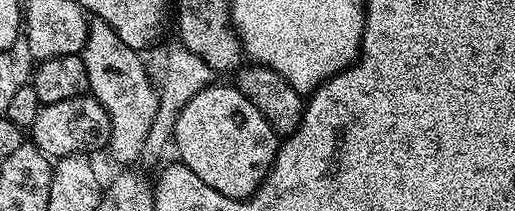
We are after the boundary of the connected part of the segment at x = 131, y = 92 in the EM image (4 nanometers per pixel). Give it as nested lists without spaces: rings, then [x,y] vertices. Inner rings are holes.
[[[93,18],[90,21],[87,44],[80,55],[87,68],[88,91],[92,97],[99,99],[103,104],[104,110],[108,112],[111,120],[111,136],[107,149],[122,166],[132,165],[133,161],[136,163],[140,159],[142,145],[146,142],[147,133],[151,130],[151,125],[155,120],[155,112],[158,111],[158,91],[154,83],[153,86],[151,84],[145,62],[141,59],[144,57],[138,51],[127,48],[127,44],[123,44],[123,40],[119,40],[115,28],[111,28],[111,24],[107,24],[101,18]]]

